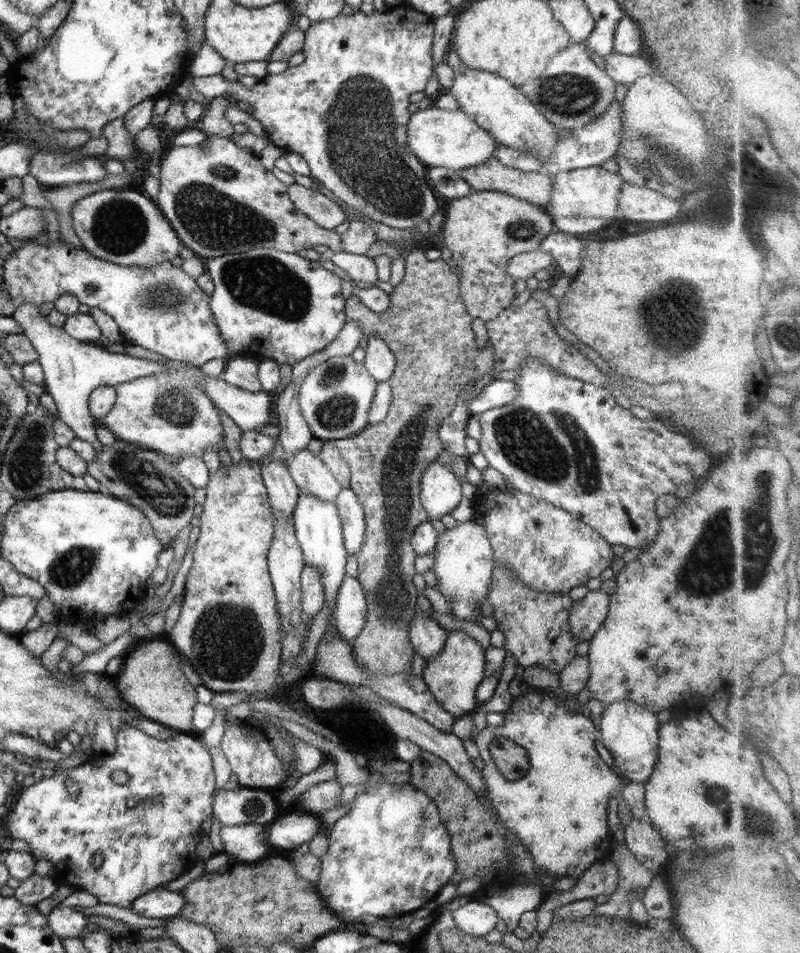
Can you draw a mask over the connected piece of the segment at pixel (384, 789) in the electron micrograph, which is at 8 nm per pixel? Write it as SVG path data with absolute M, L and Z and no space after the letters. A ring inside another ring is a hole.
M377 776L374 787L370 787L370 789L364 791L364 785L362 785L359 789L352 803L350 812L346 816L339 818L328 832L329 845L326 854L320 856L320 877L318 877L316 884L313 884L316 887L316 892L318 892L318 896L322 898L322 902L326 904L326 908L328 908L330 912L334 912L334 916L338 916L338 918L342 918L342 920L354 924L360 923L360 918L362 918L364 914L370 914L370 916L374 916L378 919L396 919L406 914L416 912L422 909L424 904L436 900L442 888L451 882L453 874L456 873L455 858L451 852L451 840L446 830L447 826L442 824L439 810L435 802L429 796L426 796L424 792L414 788L409 782L396 784L388 783L380 780L380 777Z

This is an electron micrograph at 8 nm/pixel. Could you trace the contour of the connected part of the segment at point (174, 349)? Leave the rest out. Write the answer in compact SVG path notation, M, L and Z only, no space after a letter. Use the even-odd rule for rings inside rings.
M33 239L24 240L22 247L12 251L5 261L2 280L15 309L22 303L53 303L62 294L70 293L76 296L80 304L100 308L111 316L118 324L119 333L126 339L126 344L138 344L161 354L168 361L189 362L193 366L201 366L212 358L230 358L214 322L209 296L198 286L197 280L192 279L181 267L172 265L170 260L152 268L126 267L99 259L86 249L74 248L63 240L61 243L51 242L43 246Z

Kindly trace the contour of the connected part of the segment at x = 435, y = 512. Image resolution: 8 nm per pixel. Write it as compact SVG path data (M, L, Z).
M432 462L421 478L420 498L430 520L450 514L463 498L459 477L445 465Z

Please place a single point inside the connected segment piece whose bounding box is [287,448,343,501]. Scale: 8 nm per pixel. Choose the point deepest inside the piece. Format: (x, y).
(310, 474)

